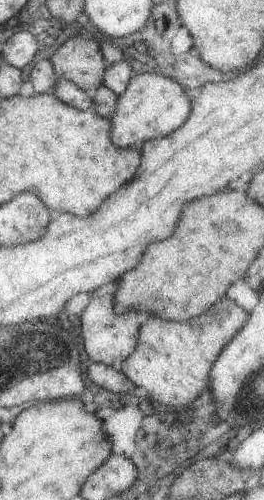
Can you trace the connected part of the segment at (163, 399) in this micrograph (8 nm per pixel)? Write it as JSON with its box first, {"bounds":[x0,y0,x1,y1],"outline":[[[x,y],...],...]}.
{"bounds":[86,296,248,409],"outline":[[[224,296],[218,300],[217,305],[211,305],[207,311],[181,323],[171,323],[171,321],[161,321],[161,319],[151,319],[145,317],[144,323],[139,329],[137,344],[132,353],[122,360],[119,372],[111,366],[95,364],[89,362],[86,376],[96,386],[113,394],[128,395],[133,400],[136,387],[143,389],[146,398],[157,404],[172,409],[187,408],[201,393],[209,389],[209,373],[213,363],[225,345],[241,330],[245,324],[248,314],[240,309],[233,301]]]}

